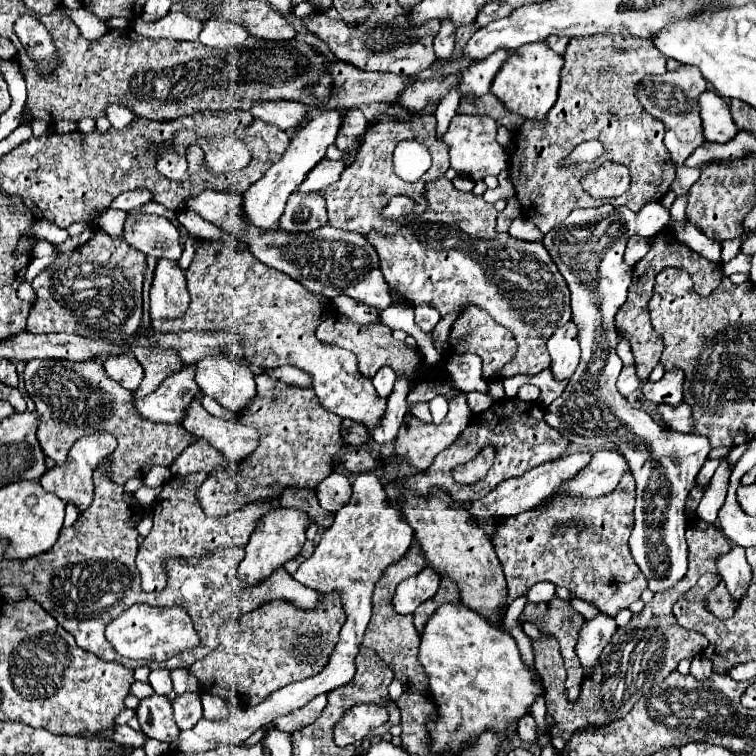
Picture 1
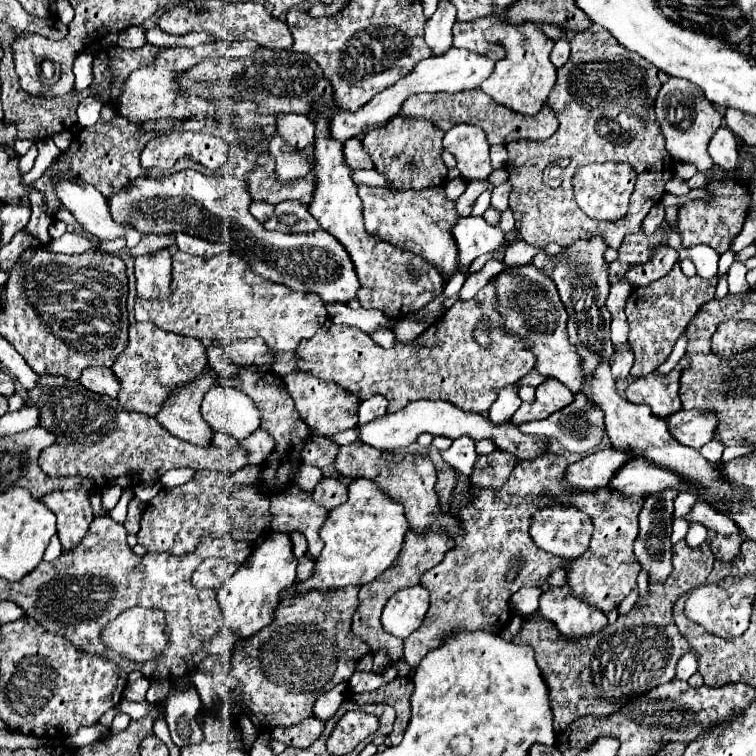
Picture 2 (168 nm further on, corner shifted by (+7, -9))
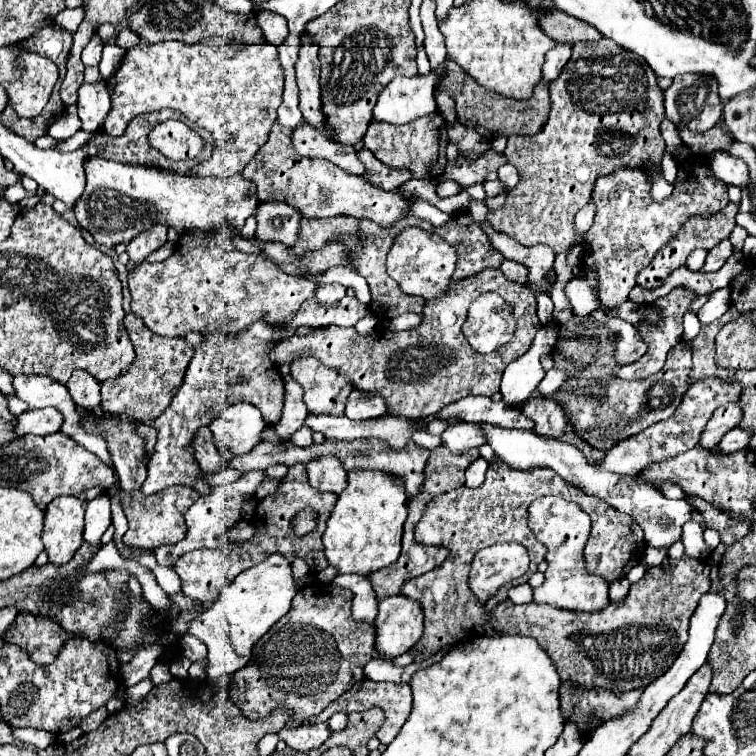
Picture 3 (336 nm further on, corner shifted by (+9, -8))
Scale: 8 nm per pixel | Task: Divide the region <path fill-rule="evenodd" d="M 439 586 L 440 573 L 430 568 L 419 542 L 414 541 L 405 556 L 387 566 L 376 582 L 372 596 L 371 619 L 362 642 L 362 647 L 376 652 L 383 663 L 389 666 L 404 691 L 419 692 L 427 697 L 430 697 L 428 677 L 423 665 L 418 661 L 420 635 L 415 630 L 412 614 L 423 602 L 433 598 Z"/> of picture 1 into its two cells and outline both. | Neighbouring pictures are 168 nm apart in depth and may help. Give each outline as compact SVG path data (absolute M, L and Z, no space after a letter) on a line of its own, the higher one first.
M417 541L412 543L401 560L387 566L374 586L371 619L364 634L362 647L367 647L379 655L393 672L394 678L402 684L404 691L419 692L430 697L428 677L423 665L418 661L420 635L415 630L414 616L397 614L392 604L393 593L399 583L410 576L416 576L418 571L427 567L430 567L429 561L424 557L423 549Z
M427 567L418 571L416 576L406 578L393 593L393 609L399 615L412 615L416 608L433 598L440 586L440 573Z

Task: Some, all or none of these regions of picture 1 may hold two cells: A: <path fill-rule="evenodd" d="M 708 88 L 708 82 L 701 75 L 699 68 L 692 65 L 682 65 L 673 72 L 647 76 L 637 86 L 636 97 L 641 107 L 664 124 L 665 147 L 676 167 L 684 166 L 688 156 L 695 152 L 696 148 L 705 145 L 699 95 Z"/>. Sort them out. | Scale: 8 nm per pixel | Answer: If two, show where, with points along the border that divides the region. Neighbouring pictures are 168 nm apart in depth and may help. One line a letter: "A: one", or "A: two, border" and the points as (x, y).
A: one

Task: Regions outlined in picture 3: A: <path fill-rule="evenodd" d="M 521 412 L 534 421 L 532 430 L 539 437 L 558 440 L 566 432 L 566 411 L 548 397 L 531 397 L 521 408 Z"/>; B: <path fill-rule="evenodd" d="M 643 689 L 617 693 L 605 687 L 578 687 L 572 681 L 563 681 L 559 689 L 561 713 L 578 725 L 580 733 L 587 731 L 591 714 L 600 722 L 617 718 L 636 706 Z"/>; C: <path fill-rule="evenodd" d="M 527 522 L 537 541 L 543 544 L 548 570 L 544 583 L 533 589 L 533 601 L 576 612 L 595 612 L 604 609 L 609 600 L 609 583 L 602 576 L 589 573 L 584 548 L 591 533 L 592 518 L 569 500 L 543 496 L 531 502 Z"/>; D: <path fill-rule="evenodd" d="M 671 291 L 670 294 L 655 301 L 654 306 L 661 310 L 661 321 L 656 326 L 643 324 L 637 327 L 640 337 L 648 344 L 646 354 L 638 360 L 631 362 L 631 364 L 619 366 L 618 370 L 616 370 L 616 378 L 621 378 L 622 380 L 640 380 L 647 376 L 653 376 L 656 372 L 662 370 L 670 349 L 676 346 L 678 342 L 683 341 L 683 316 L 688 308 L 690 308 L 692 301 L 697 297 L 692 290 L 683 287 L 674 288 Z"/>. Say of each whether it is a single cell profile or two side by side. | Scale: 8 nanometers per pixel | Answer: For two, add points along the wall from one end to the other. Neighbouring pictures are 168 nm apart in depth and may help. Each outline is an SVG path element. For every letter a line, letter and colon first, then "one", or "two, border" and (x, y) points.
A: one
B: one
C: one
D: one

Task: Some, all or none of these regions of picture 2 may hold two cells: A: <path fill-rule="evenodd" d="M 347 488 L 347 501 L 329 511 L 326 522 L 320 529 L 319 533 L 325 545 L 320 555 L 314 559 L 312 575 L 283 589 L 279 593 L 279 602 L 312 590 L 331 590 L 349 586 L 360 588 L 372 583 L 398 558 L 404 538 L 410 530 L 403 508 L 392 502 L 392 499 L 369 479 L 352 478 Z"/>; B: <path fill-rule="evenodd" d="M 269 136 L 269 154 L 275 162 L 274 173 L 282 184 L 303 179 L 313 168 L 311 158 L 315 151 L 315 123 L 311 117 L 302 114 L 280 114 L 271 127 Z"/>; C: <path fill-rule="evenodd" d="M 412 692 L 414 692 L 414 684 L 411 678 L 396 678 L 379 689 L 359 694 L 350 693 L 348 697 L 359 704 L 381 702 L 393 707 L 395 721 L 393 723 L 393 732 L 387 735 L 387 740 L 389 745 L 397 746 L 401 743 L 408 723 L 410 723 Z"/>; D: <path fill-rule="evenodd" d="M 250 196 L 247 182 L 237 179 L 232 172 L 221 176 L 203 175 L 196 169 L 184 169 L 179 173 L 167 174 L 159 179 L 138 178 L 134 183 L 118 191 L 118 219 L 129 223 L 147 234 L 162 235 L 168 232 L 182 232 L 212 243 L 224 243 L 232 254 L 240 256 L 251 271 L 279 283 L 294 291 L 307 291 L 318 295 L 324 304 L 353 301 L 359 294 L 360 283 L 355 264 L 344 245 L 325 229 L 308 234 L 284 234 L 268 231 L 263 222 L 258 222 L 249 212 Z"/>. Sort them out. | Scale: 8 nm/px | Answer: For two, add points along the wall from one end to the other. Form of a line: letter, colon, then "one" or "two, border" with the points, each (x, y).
A: one
B: two, border (271, 131), (277, 133), (293, 146), (303, 147), (310, 143), (314, 144)
C: one
D: one

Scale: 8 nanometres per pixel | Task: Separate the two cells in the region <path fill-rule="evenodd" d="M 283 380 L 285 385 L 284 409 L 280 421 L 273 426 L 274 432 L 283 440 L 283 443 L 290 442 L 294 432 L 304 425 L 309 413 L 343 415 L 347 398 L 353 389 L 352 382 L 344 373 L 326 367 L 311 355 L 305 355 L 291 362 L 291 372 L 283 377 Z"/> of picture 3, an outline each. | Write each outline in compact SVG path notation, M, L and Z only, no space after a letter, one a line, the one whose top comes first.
M311 355L291 362L289 374L301 384L303 400L309 413L343 415L353 384L344 373L313 358Z
M292 376L283 377L285 385L285 403L280 421L275 424L274 432L283 440L290 442L296 430L304 425L305 418L309 414L303 400L304 390L301 384L296 382Z

